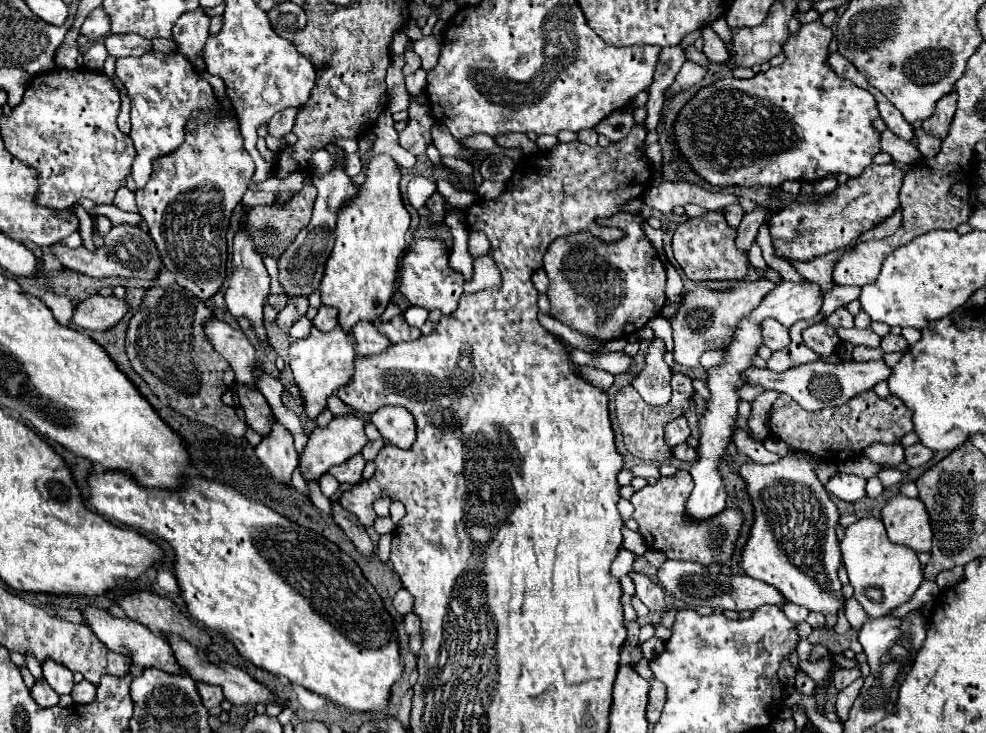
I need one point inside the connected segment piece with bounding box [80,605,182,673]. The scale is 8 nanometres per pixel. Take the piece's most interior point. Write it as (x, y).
(146, 649)

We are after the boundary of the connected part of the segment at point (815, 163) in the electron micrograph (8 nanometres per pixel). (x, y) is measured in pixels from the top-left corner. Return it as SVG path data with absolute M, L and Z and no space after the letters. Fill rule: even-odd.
M820 19L806 23L796 35L790 35L784 45L786 61L780 67L758 73L754 79L726 77L700 89L696 97L684 105L674 125L676 143L700 177L716 187L778 187L788 179L816 183L826 175L838 173L858 177L858 173L872 163L872 157L880 151L880 133L872 129L872 121L878 117L874 97L832 73L826 61L830 39L832 31L822 25Z

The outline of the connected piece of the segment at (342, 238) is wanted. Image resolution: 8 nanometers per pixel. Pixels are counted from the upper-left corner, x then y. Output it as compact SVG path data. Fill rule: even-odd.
M388 155L374 157L368 165L366 183L358 187L358 197L338 215L336 245L326 263L320 295L322 305L338 309L338 323L344 333L350 333L358 321L378 323L394 297L410 227L410 213L400 195L400 177L398 165Z

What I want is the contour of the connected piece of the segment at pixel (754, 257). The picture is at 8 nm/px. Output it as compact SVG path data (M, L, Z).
M756 241L752 244L748 251L748 259L757 270L760 278L764 278L764 272L769 268L766 264L762 251Z

